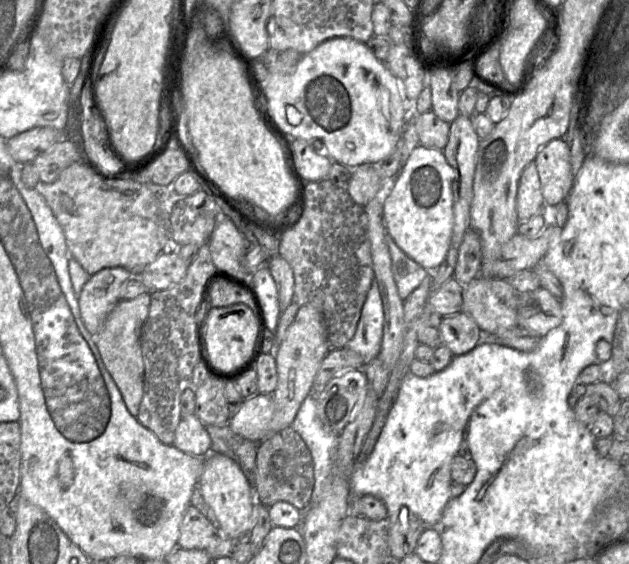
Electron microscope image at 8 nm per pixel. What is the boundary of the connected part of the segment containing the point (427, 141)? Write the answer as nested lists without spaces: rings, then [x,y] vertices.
[[[432,110],[414,118],[420,145],[444,150],[449,141],[450,124],[440,119]]]

